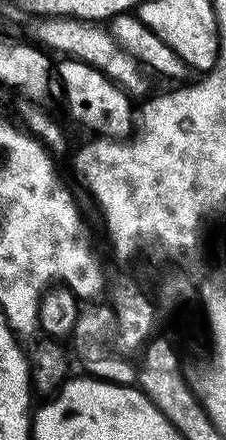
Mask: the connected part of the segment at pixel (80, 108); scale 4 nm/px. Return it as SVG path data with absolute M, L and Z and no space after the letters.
M64 60L58 66L58 82L64 85L64 102L76 122L81 122L96 136L108 135L117 140L124 140L134 130L133 99L121 90L112 79L107 78L101 70L95 70L89 62Z

